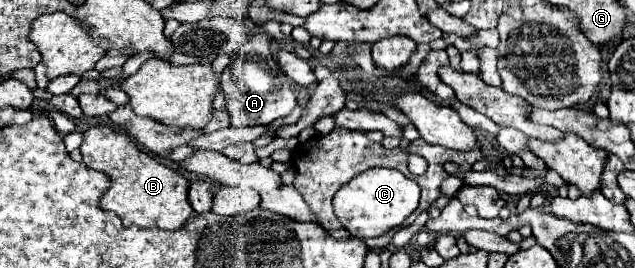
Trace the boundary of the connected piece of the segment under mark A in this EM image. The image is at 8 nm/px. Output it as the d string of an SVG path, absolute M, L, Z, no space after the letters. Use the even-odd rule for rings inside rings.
M259 65L257 67L257 81L253 75L247 75L247 73L249 71L241 71L237 75L237 73L233 73L231 67L227 67L219 79L233 127L269 125L271 121L275 121L279 117L287 117L297 107L297 99L291 91L289 79L283 75L283 71L279 71L279 67L261 67Z

